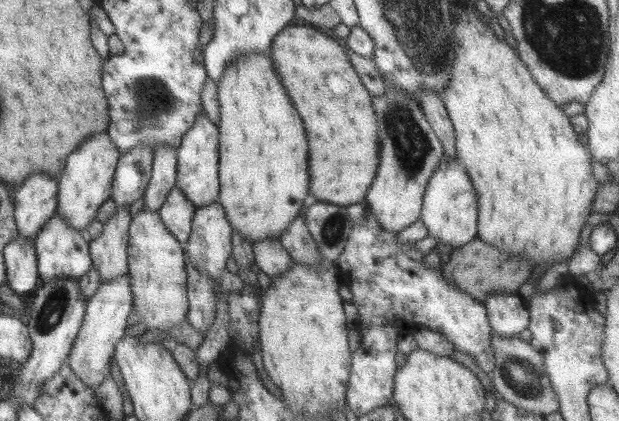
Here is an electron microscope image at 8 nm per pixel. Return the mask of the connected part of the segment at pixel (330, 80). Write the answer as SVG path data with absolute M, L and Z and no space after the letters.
M287 26L273 38L270 50L267 52L270 57L270 65L277 74L279 82L283 84L291 104L295 106L305 134L309 142L309 184L308 195L303 201L302 210L296 216L287 231L281 234L279 241L282 247L289 253L292 262L304 264L305 267L312 268L320 264L318 250L304 221L304 210L310 204L317 201L336 204L347 207L349 204L357 204L364 200L365 192L372 183L377 168L377 154L379 154L379 144L377 144L377 124L375 124L375 114L371 108L371 96L365 92L361 86L355 70L351 68L347 53L341 48L333 38L328 38L325 34L317 32L315 27L307 26Z

